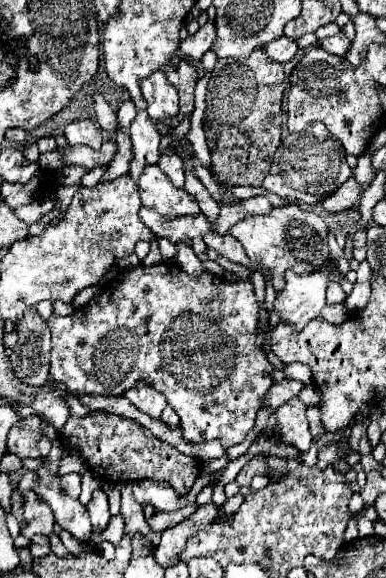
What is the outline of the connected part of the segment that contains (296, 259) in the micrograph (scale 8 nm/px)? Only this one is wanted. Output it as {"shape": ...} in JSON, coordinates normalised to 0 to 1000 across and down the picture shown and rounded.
{"shape":[[[751,351],[741,358],[705,362],[694,372],[637,375],[632,382],[617,382],[591,403],[611,410],[627,420],[637,441],[684,465],[720,462],[731,472],[741,465],[762,472],[803,472],[803,465],[824,465],[824,458],[855,445],[845,396],[850,393],[829,372],[782,365],[767,351]]]}

